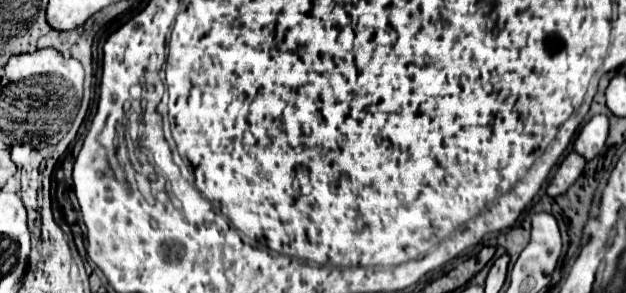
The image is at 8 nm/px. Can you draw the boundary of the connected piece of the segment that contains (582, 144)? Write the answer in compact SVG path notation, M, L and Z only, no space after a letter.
M594 115L578 133L578 137L574 141L574 149L584 159L590 161L604 149L606 137L608 137L608 127L610 127L610 121L606 115Z

